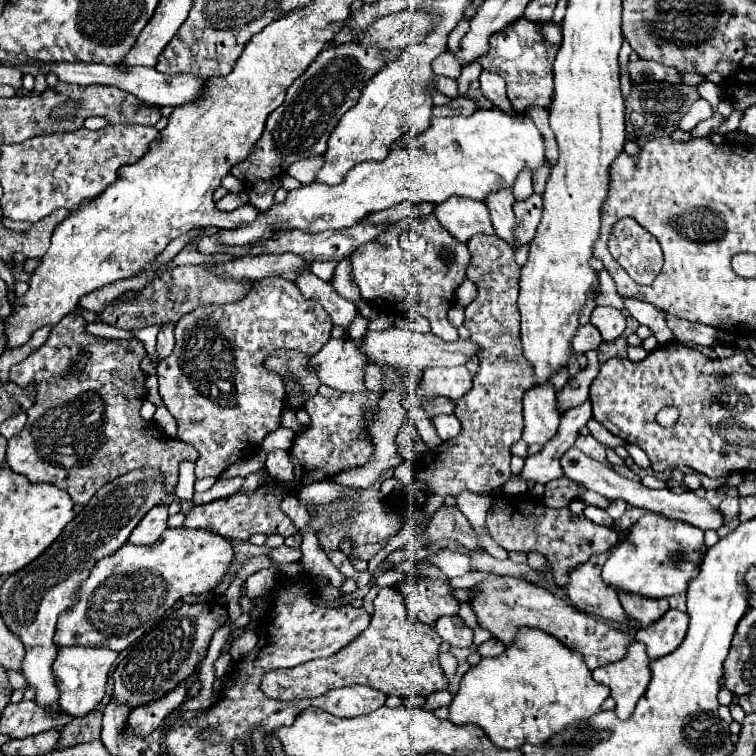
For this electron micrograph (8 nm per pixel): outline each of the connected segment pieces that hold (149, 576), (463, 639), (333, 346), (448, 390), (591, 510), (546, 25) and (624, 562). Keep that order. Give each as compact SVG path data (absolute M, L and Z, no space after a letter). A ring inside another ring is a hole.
M168 528L156 544L136 546L126 542L120 550L116 550L116 554L98 560L90 576L80 584L76 604L64 610L58 618L54 642L58 646L108 646L122 652L132 642L140 640L162 618L162 614L174 606L176 600L188 594L212 592L226 576L232 556L230 540L220 534L212 534L210 530Z
M442 616L442 618L438 618L434 628L440 634L440 638L454 648L472 646L472 630L462 622L460 616Z
M348 336L330 340L328 344L324 344L324 348L310 362L310 366L316 370L320 382L328 384L340 392L364 392L366 390L366 386L364 386L366 364L368 364L368 360L364 358L364 354L360 354L360 350L356 350L354 340Z
M466 366L458 368L432 368L424 370L422 384L420 384L420 398L432 400L436 396L458 400L472 388L472 376Z
M586 506L584 516L586 516L588 520L600 524L600 526L608 526L608 528L614 526L614 520L604 512L604 508L598 508L598 506Z
M538 22L540 26L540 34L544 34L544 38L548 38L548 42L552 42L554 46L560 46L562 42L562 26L556 22Z
M648 512L632 526L628 538L612 548L602 578L616 590L634 592L646 598L668 598L686 592L688 582L696 578L700 570L704 554L704 532L700 528Z

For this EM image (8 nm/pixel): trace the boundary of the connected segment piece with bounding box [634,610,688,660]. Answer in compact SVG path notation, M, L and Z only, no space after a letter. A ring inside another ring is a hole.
M668 610L660 620L656 620L648 630L636 630L636 640L646 644L650 660L662 658L676 650L686 636L688 614L678 610Z

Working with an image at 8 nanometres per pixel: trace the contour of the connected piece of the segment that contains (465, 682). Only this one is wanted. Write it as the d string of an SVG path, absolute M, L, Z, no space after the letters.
M520 630L516 642L500 656L482 658L460 682L460 690L450 704L454 724L478 724L498 748L514 750L524 744L540 746L566 726L600 712L600 704L610 696L608 686L594 682L580 654L568 650L542 630Z

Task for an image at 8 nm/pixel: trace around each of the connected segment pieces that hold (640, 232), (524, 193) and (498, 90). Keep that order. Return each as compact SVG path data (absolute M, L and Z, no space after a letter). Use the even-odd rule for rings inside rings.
M622 218L612 226L608 244L614 260L638 284L650 285L662 268L660 244L632 218Z
M524 170L524 174L520 174L520 178L516 178L512 192L514 192L516 200L526 200L532 196L532 170Z
M482 72L480 74L480 90L482 90L484 98L492 102L494 108L504 110L508 114L518 114L516 110L512 110L512 104L506 98L506 84L504 84L504 80L498 74Z

